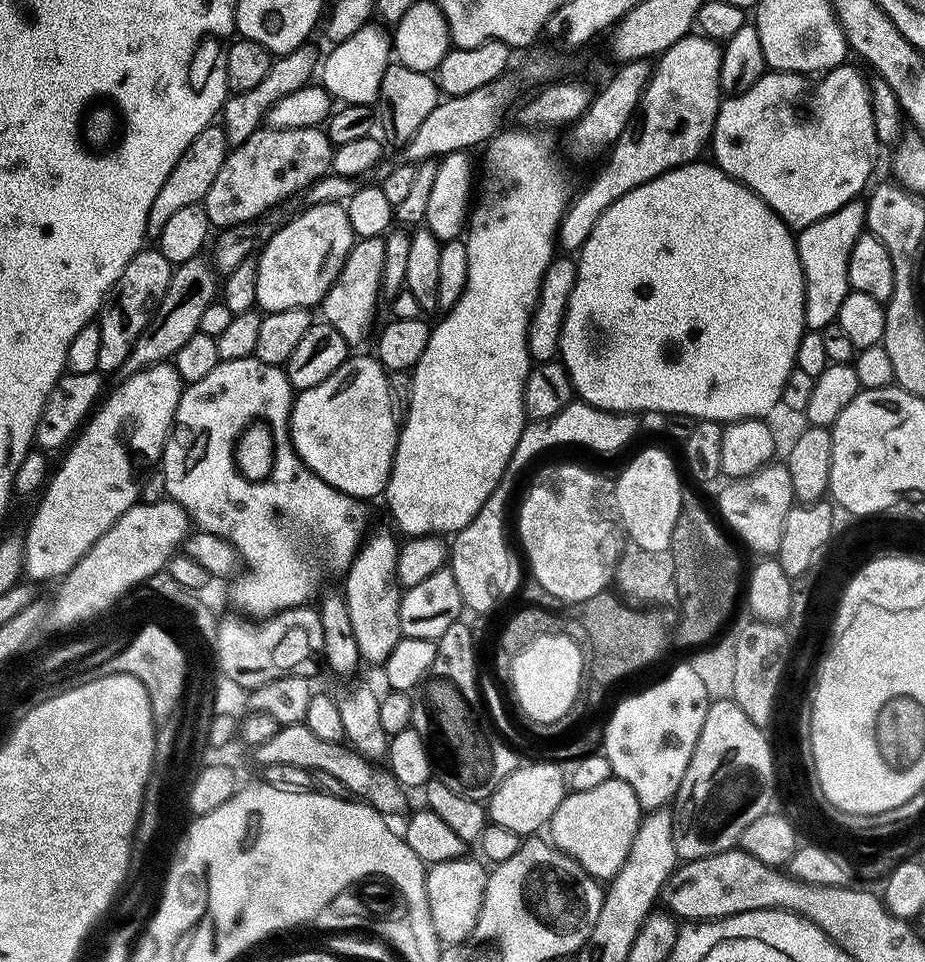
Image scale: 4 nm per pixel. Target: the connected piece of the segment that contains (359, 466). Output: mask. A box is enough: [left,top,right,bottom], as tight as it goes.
[290,354,398,502]

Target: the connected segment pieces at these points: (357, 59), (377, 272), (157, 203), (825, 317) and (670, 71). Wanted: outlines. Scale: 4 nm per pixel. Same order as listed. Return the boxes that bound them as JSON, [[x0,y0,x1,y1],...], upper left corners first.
[[318,23,393,105],[323,237,386,346],[148,122,230,238],[796,198,867,330],[558,34,722,253]]

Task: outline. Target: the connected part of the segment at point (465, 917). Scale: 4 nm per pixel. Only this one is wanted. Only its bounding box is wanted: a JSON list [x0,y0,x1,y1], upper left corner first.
[426,859,489,946]

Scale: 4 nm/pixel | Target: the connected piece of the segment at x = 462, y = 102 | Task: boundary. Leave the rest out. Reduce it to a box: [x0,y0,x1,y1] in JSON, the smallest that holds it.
[402,75,520,165]

